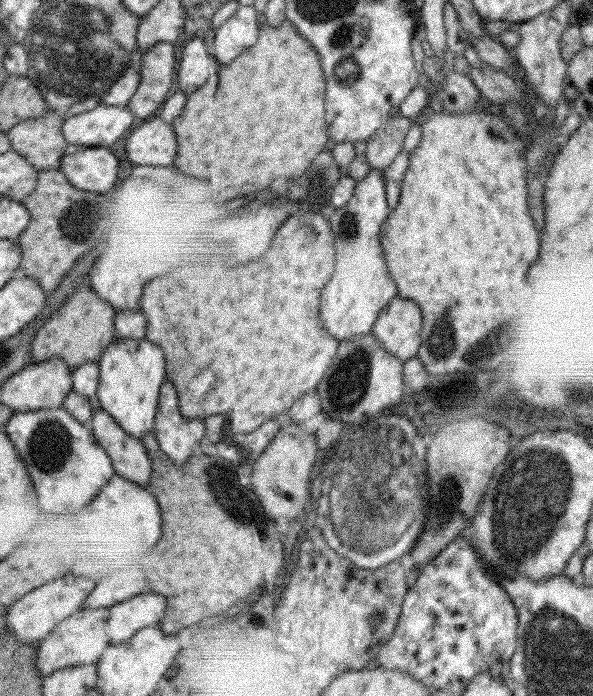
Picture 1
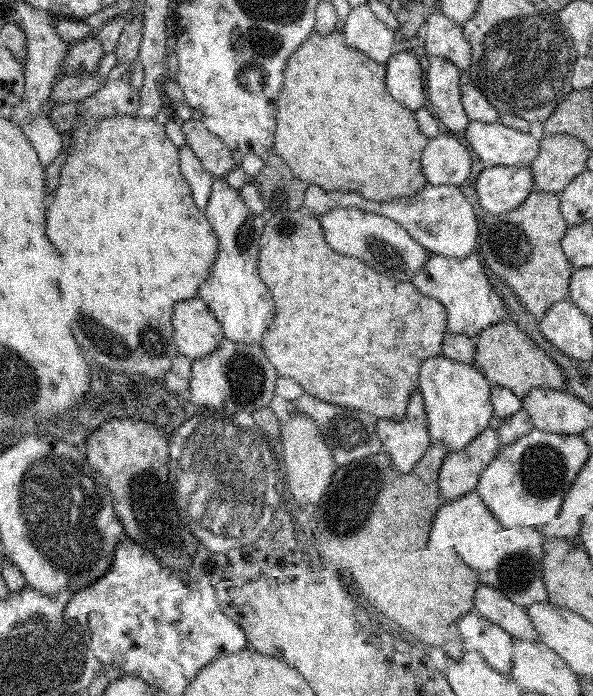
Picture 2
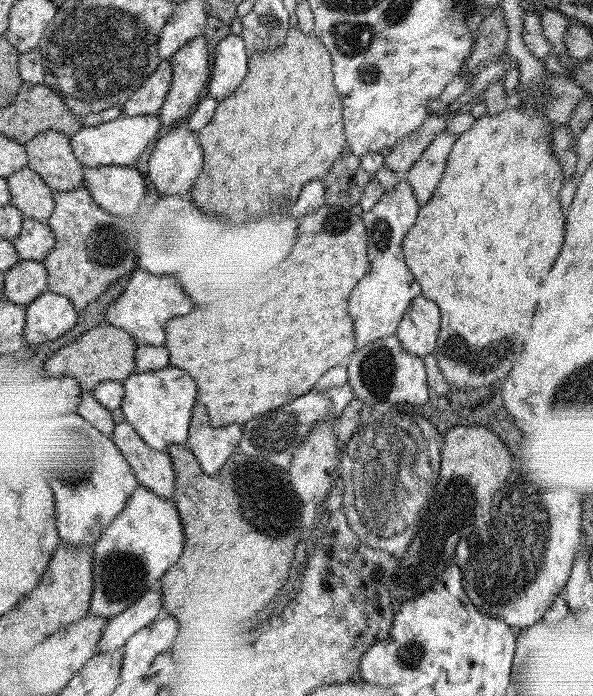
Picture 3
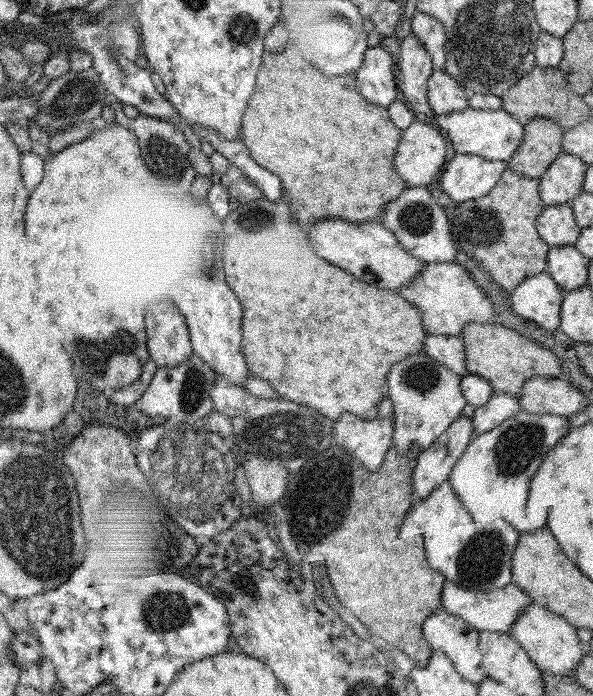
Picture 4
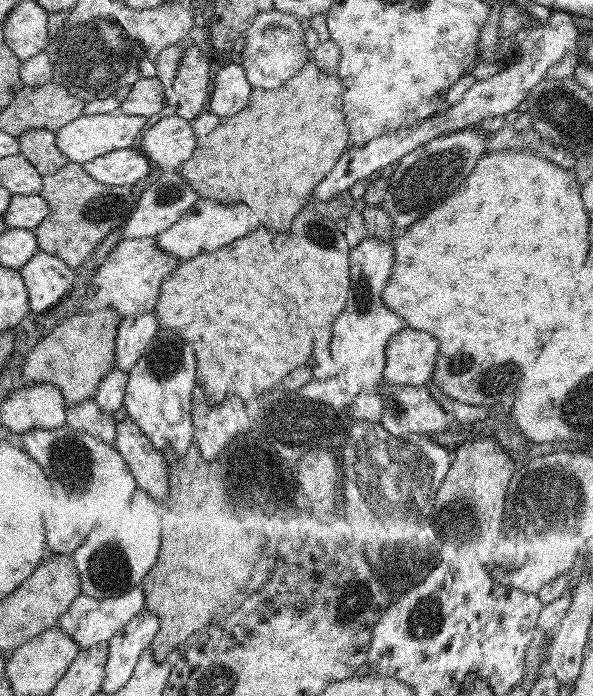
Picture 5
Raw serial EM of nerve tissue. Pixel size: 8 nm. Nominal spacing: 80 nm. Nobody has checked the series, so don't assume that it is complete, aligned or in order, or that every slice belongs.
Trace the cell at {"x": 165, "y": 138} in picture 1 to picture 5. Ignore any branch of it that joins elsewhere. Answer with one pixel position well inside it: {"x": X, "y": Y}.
{"x": 168, "y": 142}

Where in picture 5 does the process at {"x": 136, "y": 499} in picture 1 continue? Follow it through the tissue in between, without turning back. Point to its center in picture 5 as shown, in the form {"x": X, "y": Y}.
{"x": 126, "y": 541}

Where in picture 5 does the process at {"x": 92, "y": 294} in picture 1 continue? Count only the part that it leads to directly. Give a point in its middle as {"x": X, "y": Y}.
{"x": 75, "y": 359}

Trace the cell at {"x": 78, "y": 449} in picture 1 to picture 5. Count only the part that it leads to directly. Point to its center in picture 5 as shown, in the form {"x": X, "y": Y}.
{"x": 94, "y": 487}

